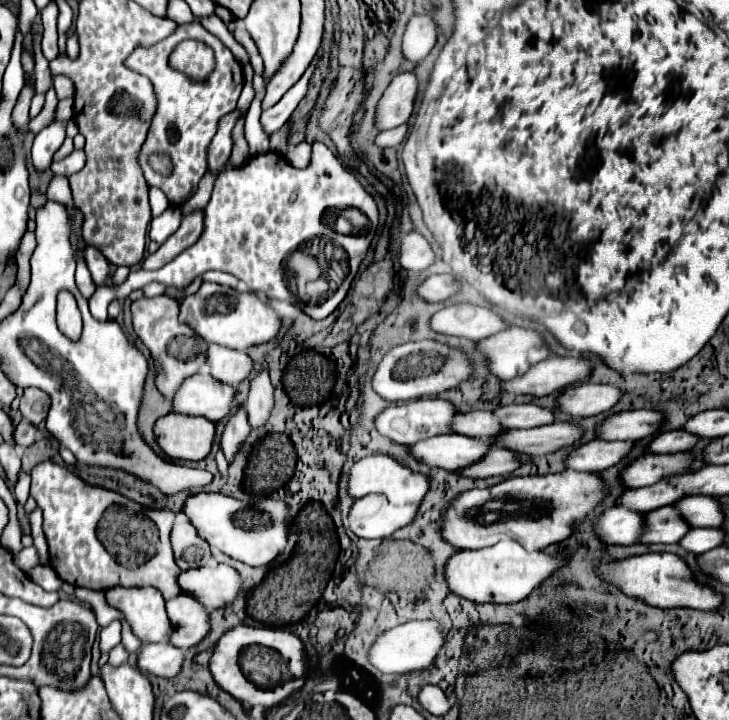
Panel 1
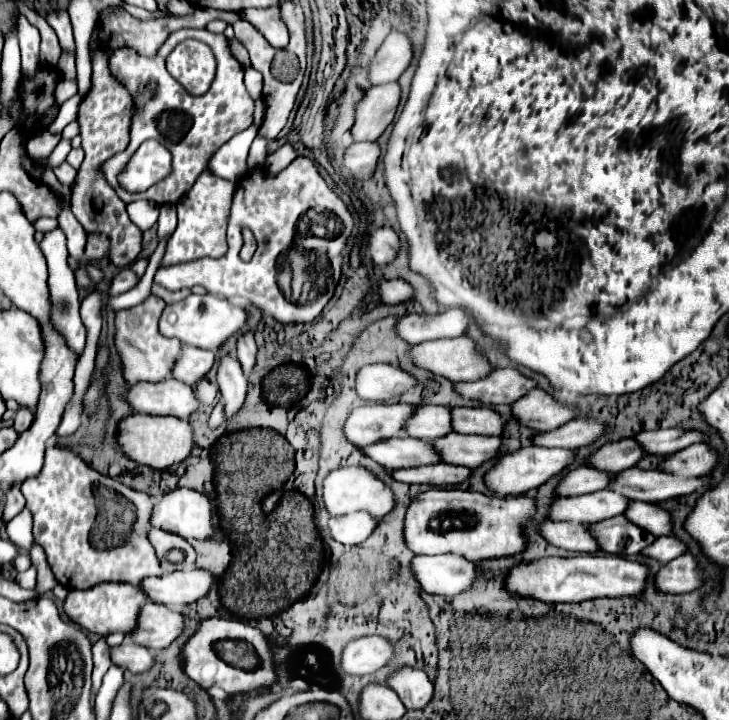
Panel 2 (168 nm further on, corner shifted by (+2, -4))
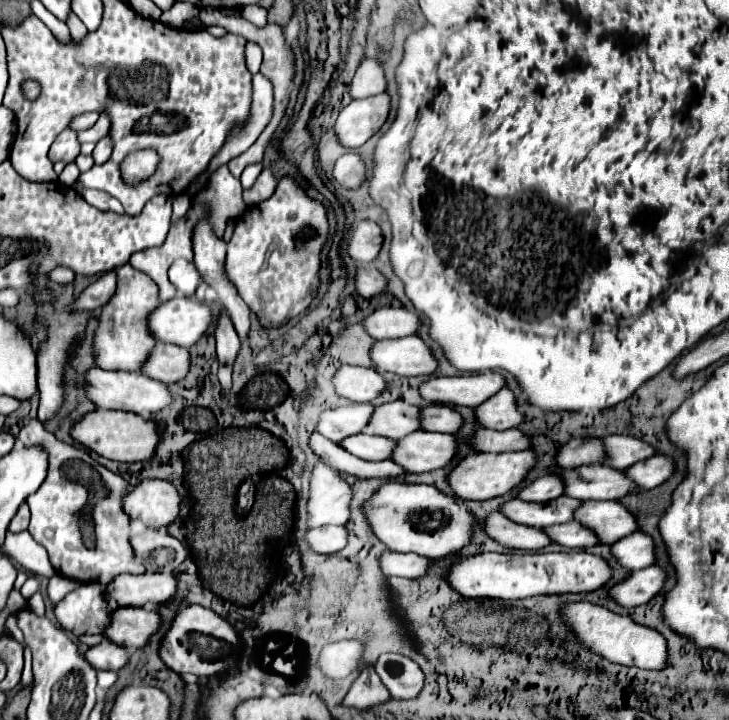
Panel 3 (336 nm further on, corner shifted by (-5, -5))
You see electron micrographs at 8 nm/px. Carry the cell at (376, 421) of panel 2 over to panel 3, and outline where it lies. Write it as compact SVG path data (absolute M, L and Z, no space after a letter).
M349 404L333 410L325 410L317 422L317 432L331 442L341 442L347 434L359 434L367 428L373 404Z

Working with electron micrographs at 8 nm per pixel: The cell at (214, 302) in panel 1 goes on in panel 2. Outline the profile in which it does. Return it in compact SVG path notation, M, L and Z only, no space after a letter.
M188 295L184 301L176 305L168 305L160 319L160 333L164 337L176 337L184 345L218 351L230 337L238 337L248 329L248 313L244 309L234 307L226 299L206 295Z

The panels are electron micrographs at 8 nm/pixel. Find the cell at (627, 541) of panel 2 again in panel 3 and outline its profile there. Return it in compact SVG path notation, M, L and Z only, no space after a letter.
M565 522L565 524L555 524L543 528L547 538L551 542L567 546L567 548L587 548L599 544L599 538L595 538L595 532L587 530L585 526L579 526L579 522Z

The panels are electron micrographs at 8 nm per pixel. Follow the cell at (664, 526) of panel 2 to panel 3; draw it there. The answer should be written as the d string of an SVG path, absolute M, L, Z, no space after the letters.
M585 500L575 510L575 520L593 530L601 544L613 544L637 530L633 514L615 500Z

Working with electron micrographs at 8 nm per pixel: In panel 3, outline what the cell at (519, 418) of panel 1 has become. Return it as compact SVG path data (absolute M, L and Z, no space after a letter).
M429 404L421 408L421 430L427 432L457 432L461 428L461 416L443 404Z

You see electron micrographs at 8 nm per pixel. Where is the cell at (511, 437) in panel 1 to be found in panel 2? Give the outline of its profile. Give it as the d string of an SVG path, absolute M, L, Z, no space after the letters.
M448 433L448 437L442 437L440 441L434 441L438 445L444 463L452 465L466 465L466 467L478 467L490 459L494 459L504 443L504 437L486 437L486 435L462 435L462 433Z

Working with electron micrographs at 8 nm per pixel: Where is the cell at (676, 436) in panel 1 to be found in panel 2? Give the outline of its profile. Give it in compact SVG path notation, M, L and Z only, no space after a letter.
M622 439L622 441L616 441L616 443L608 443L600 451L596 451L590 457L588 465L600 467L600 469L608 469L610 473L616 473L618 469L624 471L624 469L636 467L642 457L646 457L646 453L638 445L638 441Z

